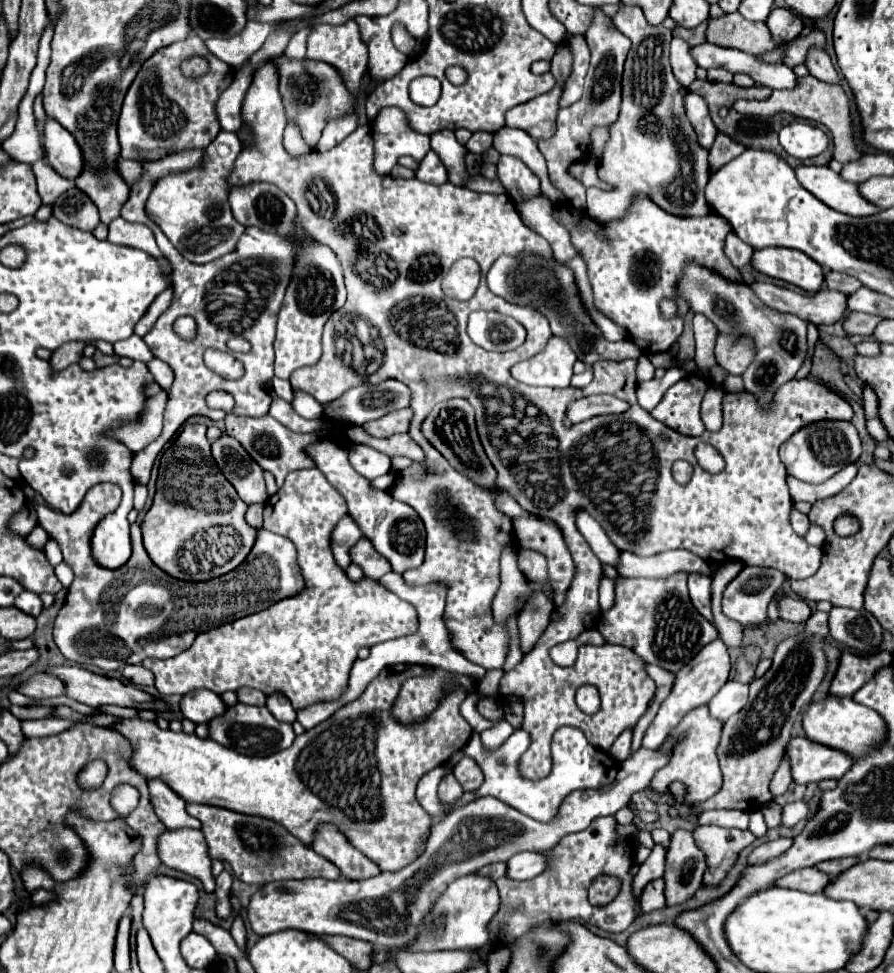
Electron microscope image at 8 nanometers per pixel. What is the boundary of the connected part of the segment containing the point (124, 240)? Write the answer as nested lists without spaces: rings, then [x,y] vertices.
[[[121,216],[108,225],[107,240],[117,245],[145,250],[147,254],[151,254],[155,258],[161,256],[151,229],[141,223],[128,222]]]

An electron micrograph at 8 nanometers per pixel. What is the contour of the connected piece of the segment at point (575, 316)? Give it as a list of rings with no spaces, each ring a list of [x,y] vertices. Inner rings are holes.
[[[523,252],[523,256],[501,256],[495,260],[495,264],[491,266],[491,270],[487,274],[487,286],[491,288],[491,292],[495,292],[497,296],[503,296],[505,300],[511,300],[513,304],[531,306],[531,308],[539,310],[541,316],[545,316],[549,320],[551,330],[563,332],[561,334],[563,338],[583,340],[581,350],[585,350],[585,352],[583,352],[581,360],[585,364],[593,364],[593,362],[605,360],[605,358],[623,360],[623,358],[643,356],[643,352],[639,352],[639,348],[635,348],[635,344],[631,344],[631,340],[609,342],[603,338],[603,334],[599,332],[599,328],[595,328],[589,312],[585,310],[585,306],[581,302],[573,270],[567,268],[565,264],[557,262],[555,258],[545,260],[531,252]]]

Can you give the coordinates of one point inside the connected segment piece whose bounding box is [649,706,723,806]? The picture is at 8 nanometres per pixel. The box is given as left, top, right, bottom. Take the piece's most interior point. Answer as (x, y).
(693, 762)

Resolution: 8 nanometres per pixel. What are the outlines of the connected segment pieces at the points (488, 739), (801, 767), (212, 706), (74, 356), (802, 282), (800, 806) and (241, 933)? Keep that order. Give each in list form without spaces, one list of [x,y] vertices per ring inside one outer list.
[[[501,722],[495,728],[481,732],[481,742],[485,744],[487,750],[495,750],[495,748],[499,748],[503,744],[503,740],[507,740],[507,736],[511,736],[511,732],[513,732],[511,724],[509,722]]]
[[[799,736],[789,740],[785,754],[791,764],[791,776],[797,784],[821,782],[825,778],[839,780],[853,764],[843,752]]]
[[[195,690],[183,696],[181,700],[181,712],[185,718],[189,718],[195,724],[207,724],[215,716],[221,716],[227,710],[225,702],[219,694],[203,690]]]
[[[67,342],[67,344],[59,346],[59,348],[53,352],[53,356],[51,356],[51,366],[53,366],[55,370],[63,370],[63,368],[67,368],[69,364],[79,362],[79,360],[83,358],[83,348],[85,348],[85,346],[87,346],[87,344],[83,344],[83,342]]]
[[[763,248],[753,252],[757,272],[795,284],[807,292],[819,292],[825,280],[823,268],[807,254],[791,248]]]
[[[805,800],[791,802],[783,808],[783,826],[795,826],[799,820],[807,818],[807,814],[809,814],[809,806]]]
[[[237,916],[235,922],[233,922],[233,928],[231,928],[231,936],[235,938],[235,942],[241,946],[241,950],[245,950],[245,926],[243,926],[243,920]]]

